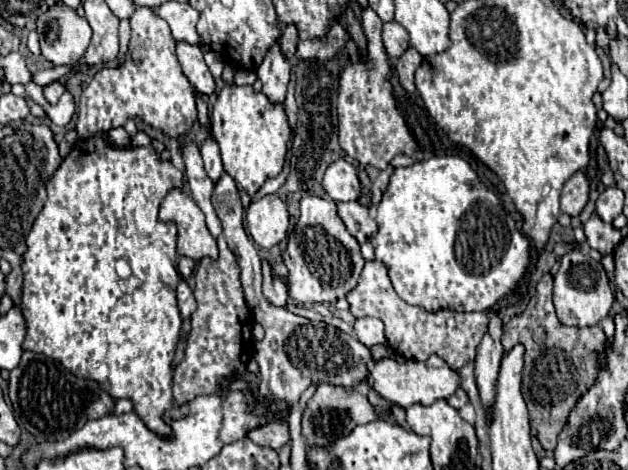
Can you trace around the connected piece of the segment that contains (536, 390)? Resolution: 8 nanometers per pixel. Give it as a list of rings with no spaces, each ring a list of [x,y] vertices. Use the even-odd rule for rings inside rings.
[[[545,273],[539,279],[527,307],[519,315],[511,317],[503,331],[505,351],[509,351],[517,343],[523,343],[527,349],[521,393],[529,409],[531,427],[537,429],[537,439],[541,441],[545,451],[555,449],[557,435],[563,429],[571,409],[575,407],[579,397],[597,381],[599,351],[603,351],[605,343],[605,333],[599,325],[585,329],[561,325],[561,321],[555,315],[551,291],[553,277]]]

